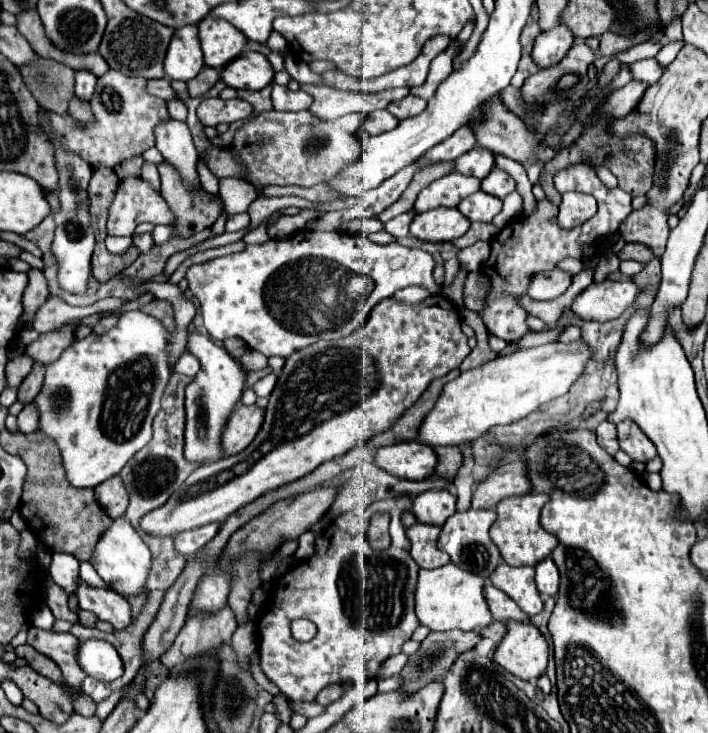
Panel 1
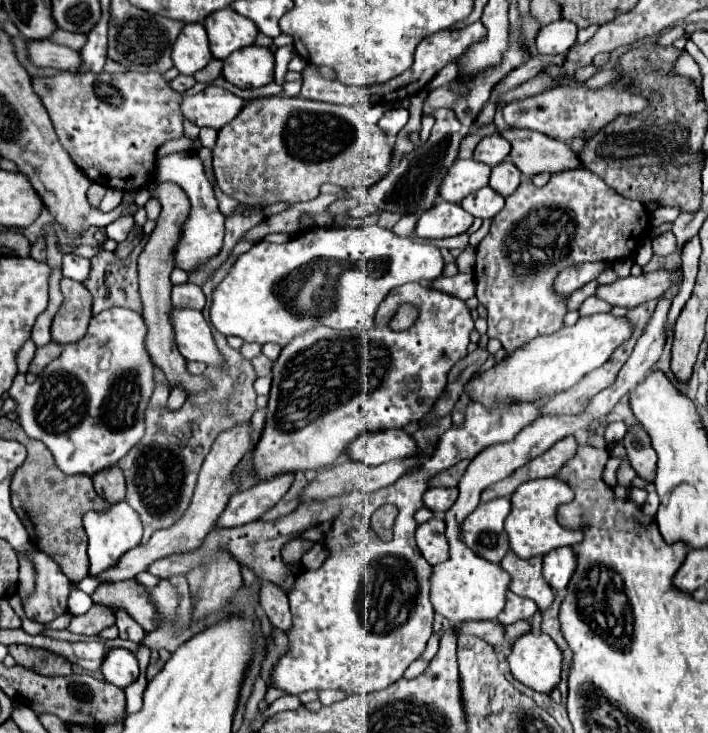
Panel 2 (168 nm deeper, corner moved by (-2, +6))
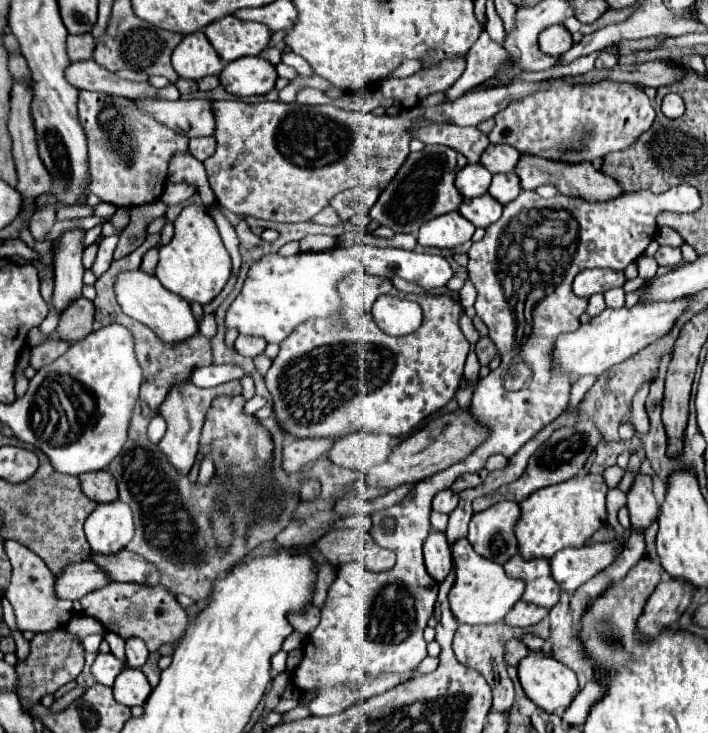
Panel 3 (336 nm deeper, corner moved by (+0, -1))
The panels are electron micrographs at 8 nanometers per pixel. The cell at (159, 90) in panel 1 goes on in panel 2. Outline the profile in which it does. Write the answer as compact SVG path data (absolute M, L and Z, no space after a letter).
M179 74L175 80L171 80L169 82L171 84L171 88L173 90L177 90L177 92L185 92L185 90L189 90L193 84L195 84L195 78L193 76L183 76L183 74Z

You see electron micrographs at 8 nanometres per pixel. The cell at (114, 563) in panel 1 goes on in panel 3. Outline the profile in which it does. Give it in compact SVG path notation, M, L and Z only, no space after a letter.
M123 501L99 505L85 521L85 535L91 549L99 555L123 551L135 535L131 509Z

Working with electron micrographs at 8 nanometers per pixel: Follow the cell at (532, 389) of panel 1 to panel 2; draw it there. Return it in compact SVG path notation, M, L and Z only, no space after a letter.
M591 314L581 316L577 324L563 326L561 330L537 336L527 342L523 348L509 354L503 364L495 364L485 374L473 376L469 380L467 392L473 402L483 402L487 408L503 402L539 402L557 392L569 390L577 384L583 376L591 370L599 368L609 360L609 356L633 334L633 324L627 316L613 316L613 314Z

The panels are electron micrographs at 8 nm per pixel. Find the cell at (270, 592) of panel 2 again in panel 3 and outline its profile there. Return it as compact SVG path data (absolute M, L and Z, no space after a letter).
M293 631L291 635L287 635L287 637L285 637L285 641L283 641L283 651L299 649L299 647L303 645L303 641L305 641L305 635L303 635L303 633L299 633L299 631Z

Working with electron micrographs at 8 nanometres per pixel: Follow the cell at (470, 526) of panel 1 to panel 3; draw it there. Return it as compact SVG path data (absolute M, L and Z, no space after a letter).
M495 503L493 507L473 515L467 539L481 557L503 565L507 559L517 555L517 541L513 535L517 519L517 503Z

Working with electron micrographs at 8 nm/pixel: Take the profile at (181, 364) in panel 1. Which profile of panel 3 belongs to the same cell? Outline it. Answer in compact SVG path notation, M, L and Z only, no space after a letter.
M209 365L209 367L197 367L191 373L191 383L199 387L213 387L231 379L241 379L245 373L237 365Z

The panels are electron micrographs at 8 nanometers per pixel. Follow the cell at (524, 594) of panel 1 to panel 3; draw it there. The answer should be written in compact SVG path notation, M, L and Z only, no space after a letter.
M515 555L503 567L509 577L525 581L523 601L545 609L551 609L559 601L559 585L551 579L547 559L525 561L521 555Z

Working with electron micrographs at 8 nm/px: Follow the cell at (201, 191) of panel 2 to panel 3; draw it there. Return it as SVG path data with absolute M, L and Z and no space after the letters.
M187 205L175 219L175 235L167 245L159 247L157 279L173 293L183 295L183 299L197 301L201 305L209 303L227 283L231 275L231 257L221 241L213 217L203 205Z

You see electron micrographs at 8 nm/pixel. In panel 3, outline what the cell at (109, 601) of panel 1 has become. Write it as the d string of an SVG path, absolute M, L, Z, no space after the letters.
M139 637L125 639L125 651L127 651L127 665L129 667L141 667L147 661L147 647Z

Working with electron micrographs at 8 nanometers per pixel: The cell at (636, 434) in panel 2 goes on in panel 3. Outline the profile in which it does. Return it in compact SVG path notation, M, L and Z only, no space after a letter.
M637 473L633 487L627 493L627 509L631 515L631 527L645 531L645 527L657 517L659 505L653 495L653 481L649 475Z

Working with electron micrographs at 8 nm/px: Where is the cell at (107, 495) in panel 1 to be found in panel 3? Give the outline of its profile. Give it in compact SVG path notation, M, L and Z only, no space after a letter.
M107 469L95 471L95 473L83 473L79 481L81 481L83 493L97 503L113 503L119 499L115 477Z

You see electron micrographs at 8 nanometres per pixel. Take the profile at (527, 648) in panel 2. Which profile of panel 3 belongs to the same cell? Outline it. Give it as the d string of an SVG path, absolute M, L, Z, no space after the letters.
M529 653L521 659L517 673L527 697L543 711L567 709L577 693L575 673L551 655Z

